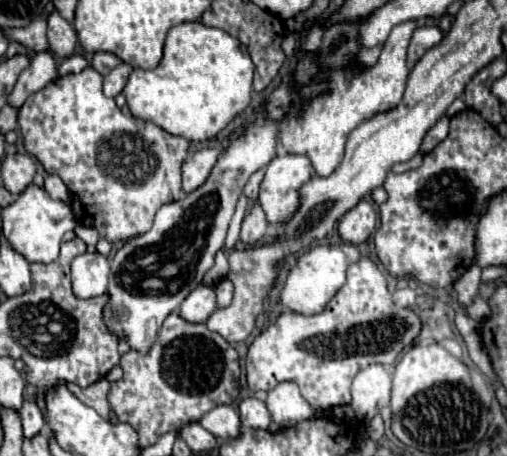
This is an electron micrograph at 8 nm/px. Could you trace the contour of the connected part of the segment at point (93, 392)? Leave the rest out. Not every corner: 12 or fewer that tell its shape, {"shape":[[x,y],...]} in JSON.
{"shape":[[101,379],[87,389],[67,383],[69,391],[93,407],[107,421],[111,405],[107,399],[109,381]]}

